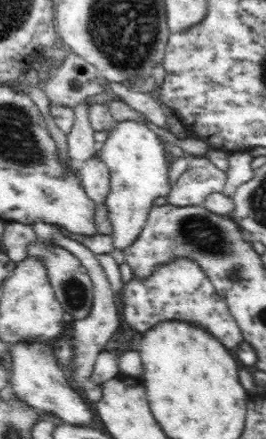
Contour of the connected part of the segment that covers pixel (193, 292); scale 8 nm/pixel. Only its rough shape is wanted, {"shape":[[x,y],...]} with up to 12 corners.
{"shape":[[191,257],[121,290],[124,326],[183,321],[233,349],[244,340],[225,298]]}

